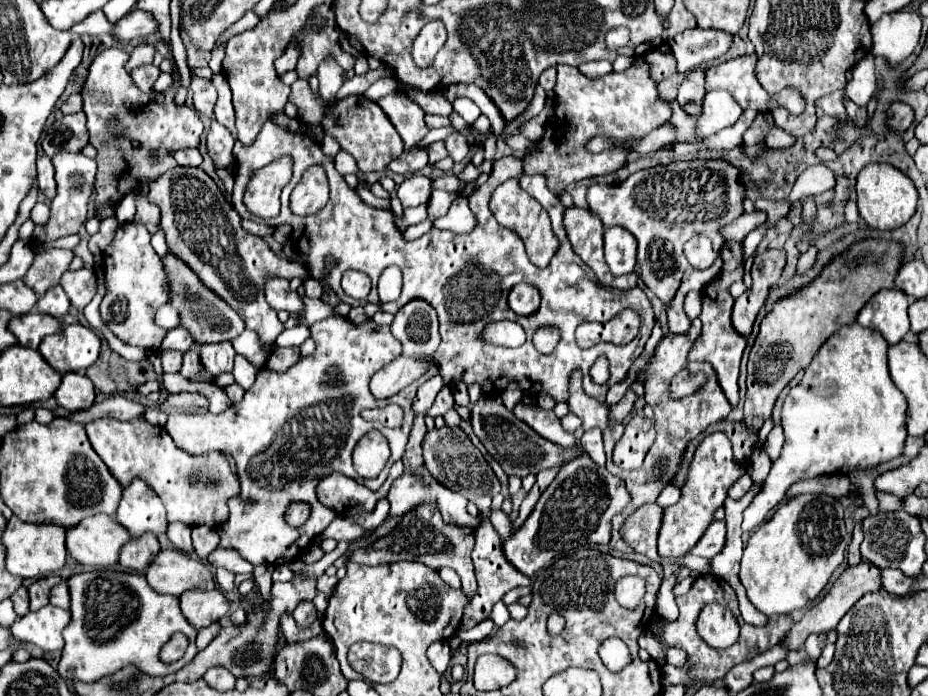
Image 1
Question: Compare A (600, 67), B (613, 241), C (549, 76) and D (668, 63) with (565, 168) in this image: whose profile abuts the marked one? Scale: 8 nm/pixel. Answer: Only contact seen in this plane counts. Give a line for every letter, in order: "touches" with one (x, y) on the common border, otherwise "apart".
A: touches (591, 78)
B: apart
C: touches (555, 80)
D: touches (651, 69)

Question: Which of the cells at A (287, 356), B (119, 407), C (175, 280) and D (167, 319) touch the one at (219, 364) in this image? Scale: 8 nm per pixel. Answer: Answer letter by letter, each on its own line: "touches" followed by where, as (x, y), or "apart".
A: apart
B: apart
C: touches (215, 343)
D: apart

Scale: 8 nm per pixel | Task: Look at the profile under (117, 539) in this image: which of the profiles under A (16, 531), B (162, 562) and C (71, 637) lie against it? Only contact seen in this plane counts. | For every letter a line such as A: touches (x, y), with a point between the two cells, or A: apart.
A: touches (65, 543)
B: apart
C: touches (97, 570)

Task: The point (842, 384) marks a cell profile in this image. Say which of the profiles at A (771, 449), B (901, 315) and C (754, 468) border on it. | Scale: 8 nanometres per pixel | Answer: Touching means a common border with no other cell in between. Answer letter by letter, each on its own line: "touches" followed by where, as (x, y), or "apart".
A: touches (783, 444)
B: touches (876, 330)
C: touches (768, 475)

